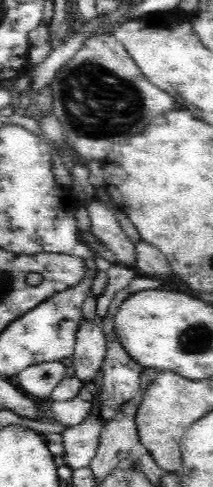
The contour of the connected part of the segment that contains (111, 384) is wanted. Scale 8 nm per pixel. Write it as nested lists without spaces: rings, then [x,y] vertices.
[[[140,276],[133,278],[133,282],[127,286],[127,288],[123,288],[123,290],[119,290],[117,294],[115,294],[115,298],[111,300],[111,304],[109,304],[107,309],[107,316],[104,319],[100,320],[101,322],[101,331],[105,335],[106,341],[106,355],[103,362],[103,397],[106,399],[113,400],[117,402],[119,405],[123,405],[125,403],[129,403],[135,396],[136,393],[139,393],[142,388],[142,373],[144,372],[144,368],[139,365],[131,356],[128,355],[128,352],[119,344],[117,340],[116,334],[114,333],[114,317],[119,310],[119,306],[121,303],[133,293],[137,293],[142,290],[147,289],[155,289],[155,288],[163,288],[167,290],[172,290],[176,288],[170,281],[161,280],[160,278],[149,278],[145,276]]]

